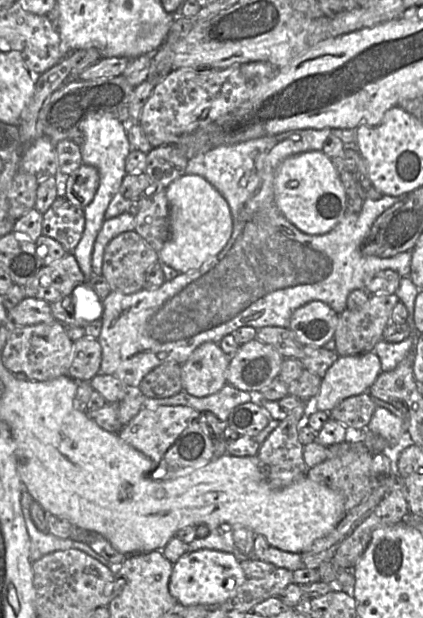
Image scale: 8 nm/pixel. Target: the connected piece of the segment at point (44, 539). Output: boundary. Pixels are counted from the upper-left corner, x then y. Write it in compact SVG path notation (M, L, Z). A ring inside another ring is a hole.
M26 489L23 490L21 494L21 507L25 526L30 539L30 560L32 563L49 553L74 548L87 553L107 567L111 567L112 563L97 554L89 545L70 538L61 539L50 533L40 531L31 518L30 506L32 501L33 498L29 491Z

